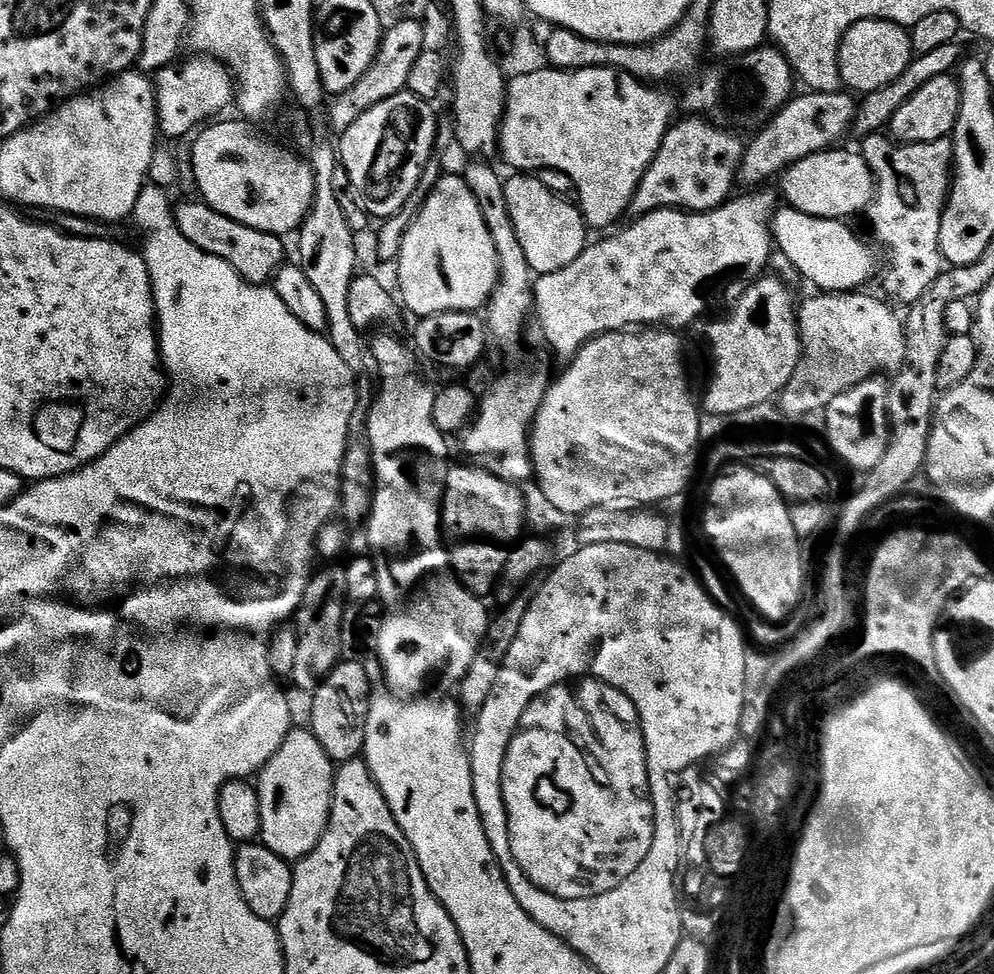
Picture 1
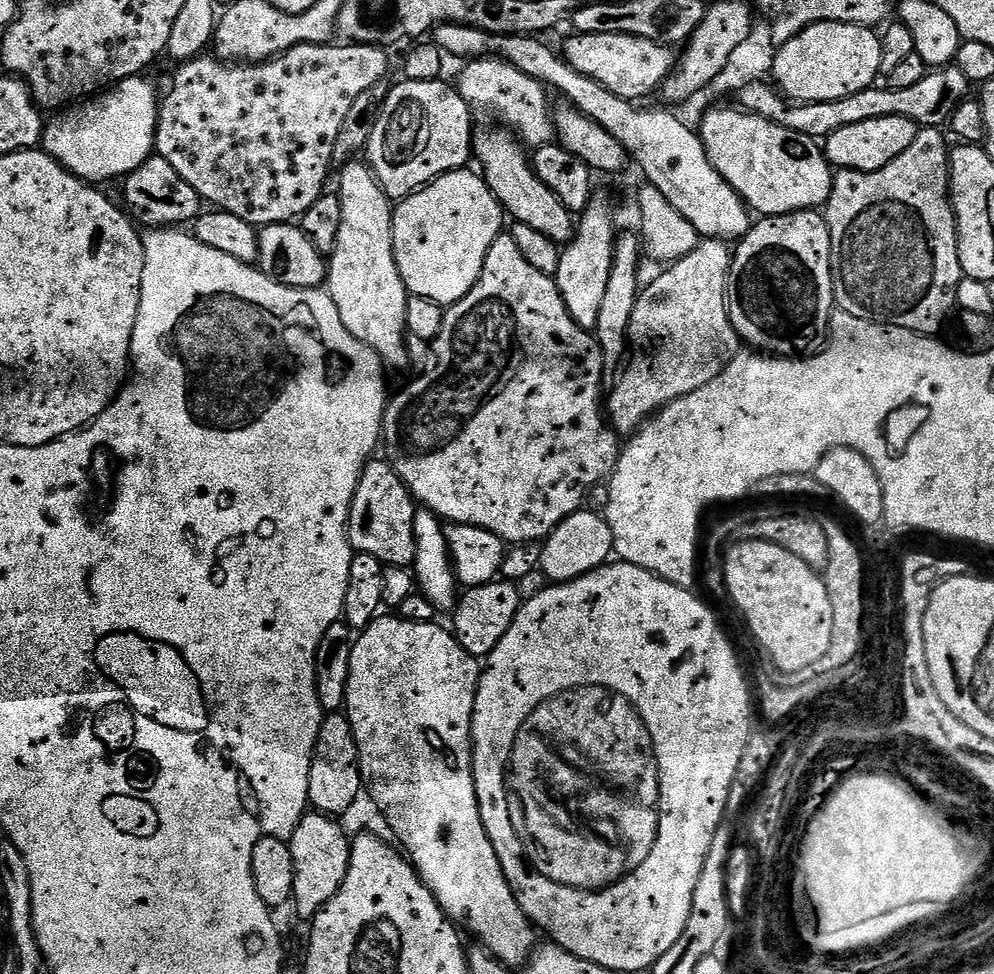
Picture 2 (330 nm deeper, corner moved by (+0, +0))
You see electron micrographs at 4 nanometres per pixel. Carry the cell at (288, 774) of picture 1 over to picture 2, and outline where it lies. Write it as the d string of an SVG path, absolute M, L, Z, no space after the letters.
M312 810L300 819L290 833L290 854L294 858L292 900L304 922L319 914L326 902L330 902L330 898L334 898L334 894L338 894L344 885L352 846L349 837L344 837L343 830L336 824L339 823L333 817Z

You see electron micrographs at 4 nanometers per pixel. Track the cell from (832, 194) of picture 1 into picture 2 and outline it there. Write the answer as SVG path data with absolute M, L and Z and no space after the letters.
M711 107L705 114L698 129L700 141L714 170L726 178L753 213L760 212L756 214L761 217L785 216L827 205L834 169L817 141L739 107L722 107Z

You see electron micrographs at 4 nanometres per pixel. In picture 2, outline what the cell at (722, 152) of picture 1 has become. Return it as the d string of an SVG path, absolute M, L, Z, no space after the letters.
M954 66L934 68L927 76L914 86L894 88L891 86L873 86L866 90L858 90L858 94L850 94L846 98L838 98L834 102L814 102L798 104L788 99L775 83L767 79L750 82L738 93L739 107L746 112L766 118L778 126L786 126L786 130L794 130L798 134L806 134L813 140L823 141L830 134L842 130L845 126L854 126L858 122L870 122L870 118L910 118L920 128L943 129L951 121L952 115L964 100L969 99L973 84Z

